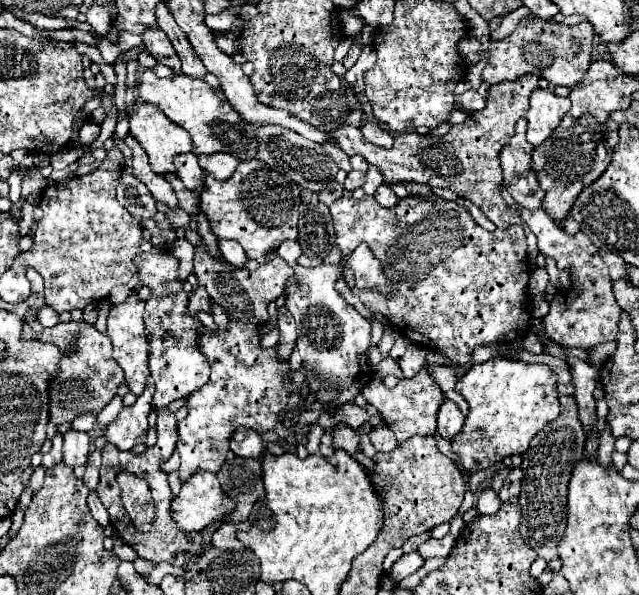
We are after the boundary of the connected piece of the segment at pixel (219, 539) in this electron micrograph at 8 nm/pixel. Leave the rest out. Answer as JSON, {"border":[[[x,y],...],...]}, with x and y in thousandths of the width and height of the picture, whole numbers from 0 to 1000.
{"border":[[[351,879],[332,903],[332,916],[341,923],[372,923],[379,913],[372,909],[372,892],[388,892],[388,879]]]}

